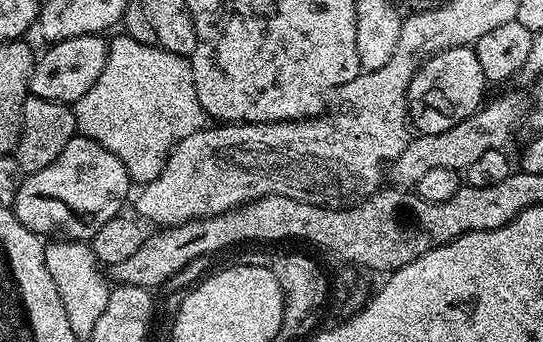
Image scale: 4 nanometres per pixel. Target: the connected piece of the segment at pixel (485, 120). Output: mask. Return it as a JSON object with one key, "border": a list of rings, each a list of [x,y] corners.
{"border":[[[509,92],[498,100],[491,100],[482,103],[480,108],[453,122],[458,124],[453,124],[442,132],[429,132],[426,136],[414,135],[403,154],[399,154],[399,158],[395,158],[388,165],[388,179],[390,176],[394,185],[409,190],[417,185],[419,178],[424,178],[431,170],[444,166],[446,170],[461,172],[471,166],[471,162],[475,162],[484,151],[504,149],[505,143],[512,138],[513,131],[526,119],[527,100],[517,92]]]}

